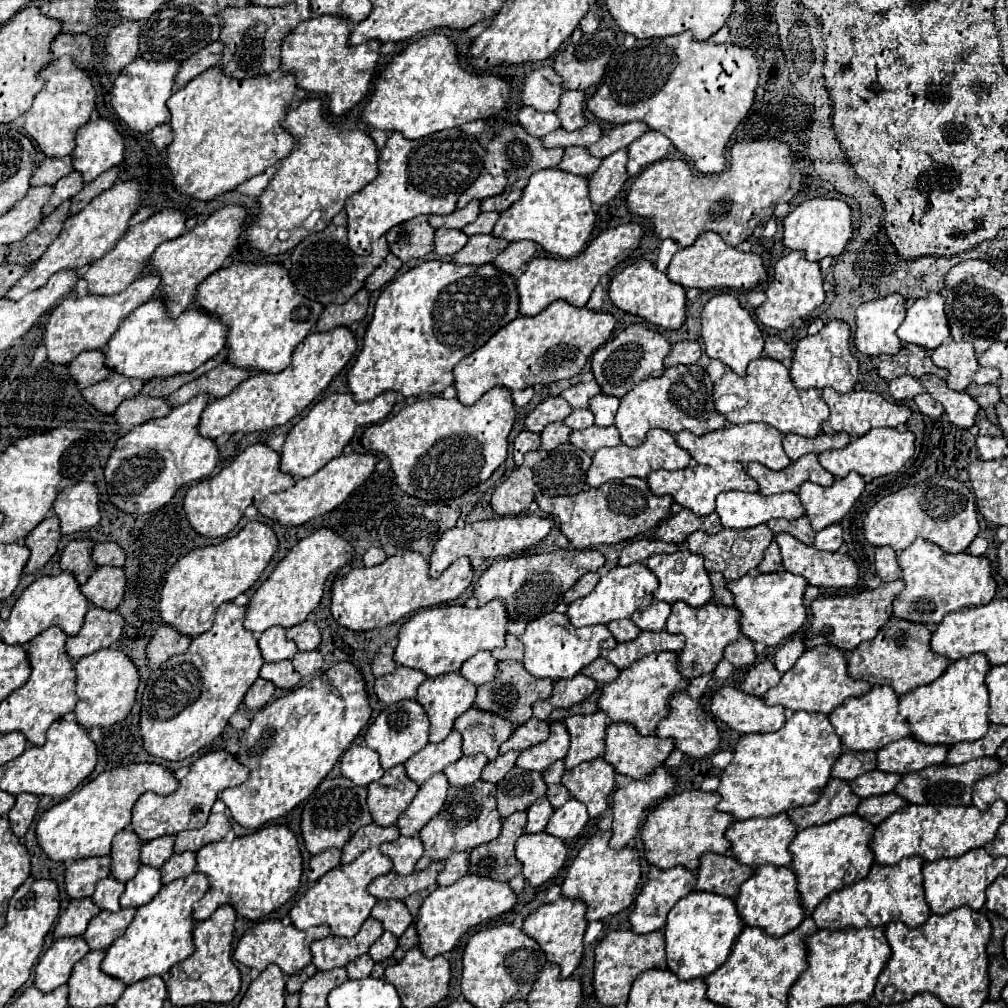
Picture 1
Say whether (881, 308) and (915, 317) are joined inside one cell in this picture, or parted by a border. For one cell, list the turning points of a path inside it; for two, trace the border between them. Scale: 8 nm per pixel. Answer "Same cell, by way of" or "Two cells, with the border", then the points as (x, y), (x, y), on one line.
Two cells, with the border (903, 344), (900, 337), (898, 337), (896, 331), (898, 330), (898, 327), (900, 327), (900, 325), (904, 322), (907, 309)

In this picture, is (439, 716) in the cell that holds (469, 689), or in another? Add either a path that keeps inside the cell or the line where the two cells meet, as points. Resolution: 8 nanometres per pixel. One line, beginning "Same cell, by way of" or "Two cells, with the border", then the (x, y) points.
Same cell, by way of (459, 707), (441, 710)

